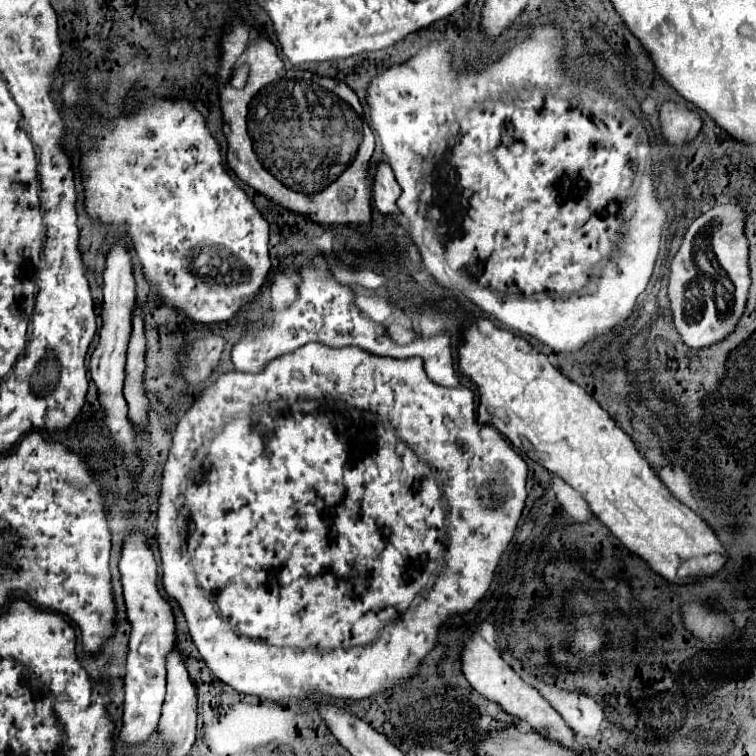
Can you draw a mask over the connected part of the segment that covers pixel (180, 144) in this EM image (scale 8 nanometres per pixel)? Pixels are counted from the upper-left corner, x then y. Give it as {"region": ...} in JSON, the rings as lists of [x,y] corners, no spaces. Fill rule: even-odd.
{"region":[[[148,100],[140,112],[134,112],[132,116],[126,116],[126,118],[118,118],[114,124],[100,124],[96,120],[90,120],[88,130],[80,136],[80,148],[82,148],[80,168],[82,168],[82,178],[84,178],[88,214],[92,218],[98,218],[104,226],[110,224],[118,232],[124,232],[124,236],[128,236],[132,240],[134,254],[142,260],[148,282],[152,282],[152,286],[162,296],[162,302],[166,306],[180,310],[184,316],[188,316],[194,322],[214,324],[214,322],[224,322],[224,320],[234,318],[242,306],[246,306],[248,302],[252,302],[252,298],[256,298],[260,294],[260,290],[266,282],[266,276],[270,272],[270,258],[268,258],[268,244],[266,244],[268,242],[268,222],[260,216],[260,212],[256,210],[252,200],[244,194],[244,190],[226,174],[224,166],[220,164],[220,146],[212,138],[202,114],[190,102]],[[194,246],[198,246],[198,250],[202,250],[204,246],[214,248],[214,250],[206,250],[206,254],[202,254],[202,270],[200,268],[196,270],[192,264]]]}

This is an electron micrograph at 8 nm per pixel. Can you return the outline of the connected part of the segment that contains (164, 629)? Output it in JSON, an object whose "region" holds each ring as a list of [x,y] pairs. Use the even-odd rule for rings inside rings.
{"region":[[[132,530],[124,538],[122,558],[120,558],[122,588],[126,600],[126,616],[132,626],[130,644],[128,644],[128,664],[126,664],[126,700],[124,700],[124,726],[120,730],[120,740],[124,744],[146,742],[148,736],[156,730],[160,720],[160,708],[166,692],[166,668],[164,656],[174,646],[174,616],[166,598],[160,596],[156,578],[158,564],[154,552],[148,544],[148,536],[142,530]]]}

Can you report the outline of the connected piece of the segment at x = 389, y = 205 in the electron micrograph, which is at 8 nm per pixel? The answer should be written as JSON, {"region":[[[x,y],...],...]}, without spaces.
{"region":[[[382,162],[378,166],[378,172],[374,176],[374,206],[382,216],[400,216],[400,208],[398,208],[398,198],[400,198],[400,184],[394,178],[392,168]]]}

